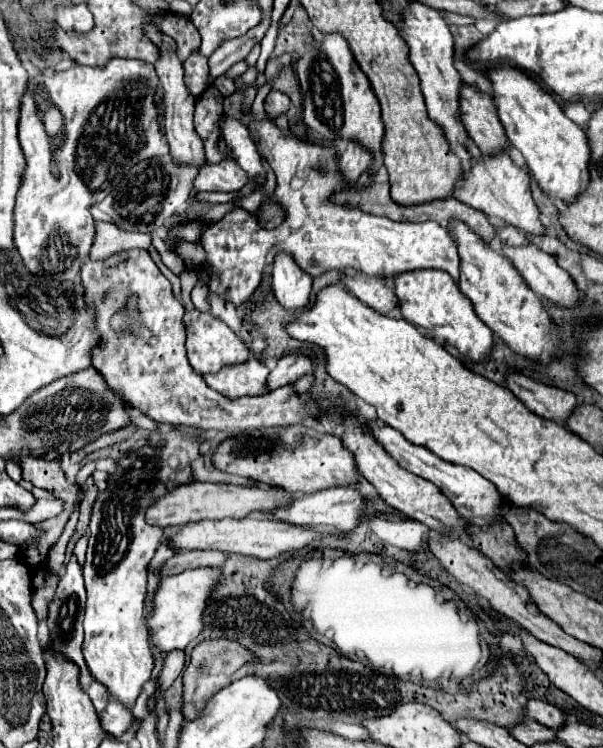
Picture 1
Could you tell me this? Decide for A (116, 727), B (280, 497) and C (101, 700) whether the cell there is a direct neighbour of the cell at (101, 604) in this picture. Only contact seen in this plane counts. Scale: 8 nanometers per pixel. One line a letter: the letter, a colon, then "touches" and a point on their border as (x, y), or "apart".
A: touches (124, 705)
B: touches (155, 502)
C: touches (105, 687)

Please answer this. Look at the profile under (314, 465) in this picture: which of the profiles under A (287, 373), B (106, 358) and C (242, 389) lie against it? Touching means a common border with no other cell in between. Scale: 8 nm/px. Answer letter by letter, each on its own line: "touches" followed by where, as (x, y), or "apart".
A: apart
B: touches (269, 426)
C: apart

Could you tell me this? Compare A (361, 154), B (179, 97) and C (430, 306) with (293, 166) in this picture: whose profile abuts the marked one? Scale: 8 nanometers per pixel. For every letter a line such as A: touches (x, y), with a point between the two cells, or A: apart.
A: touches (344, 175)
B: apart
C: touches (428, 268)

